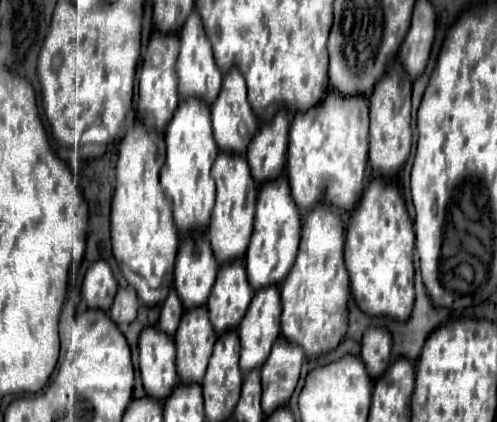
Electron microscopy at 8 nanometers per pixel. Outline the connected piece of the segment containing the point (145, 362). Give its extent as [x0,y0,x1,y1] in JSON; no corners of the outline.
[140,327,180,401]

